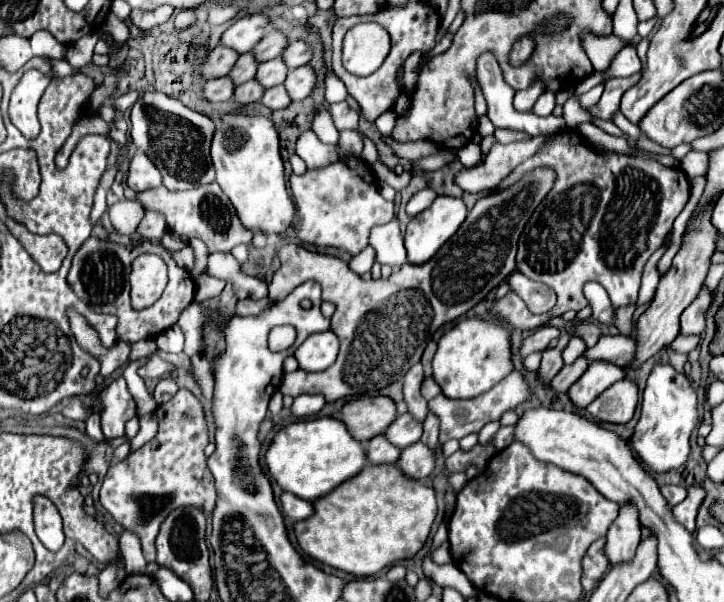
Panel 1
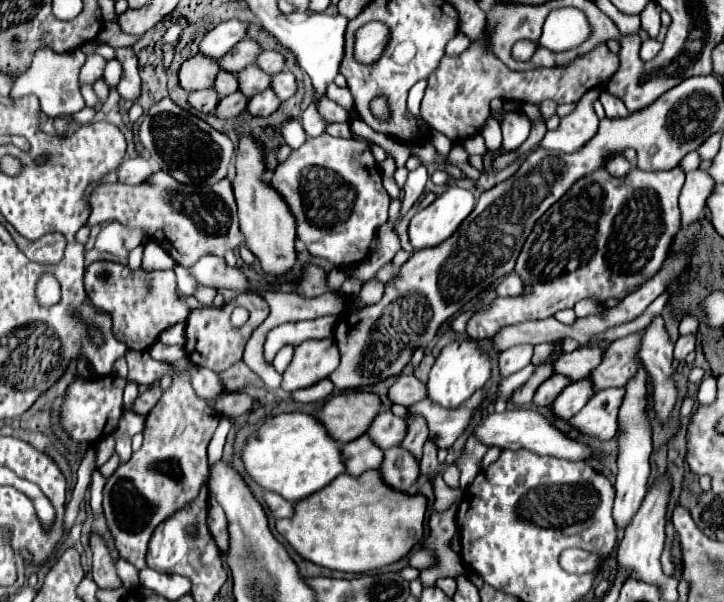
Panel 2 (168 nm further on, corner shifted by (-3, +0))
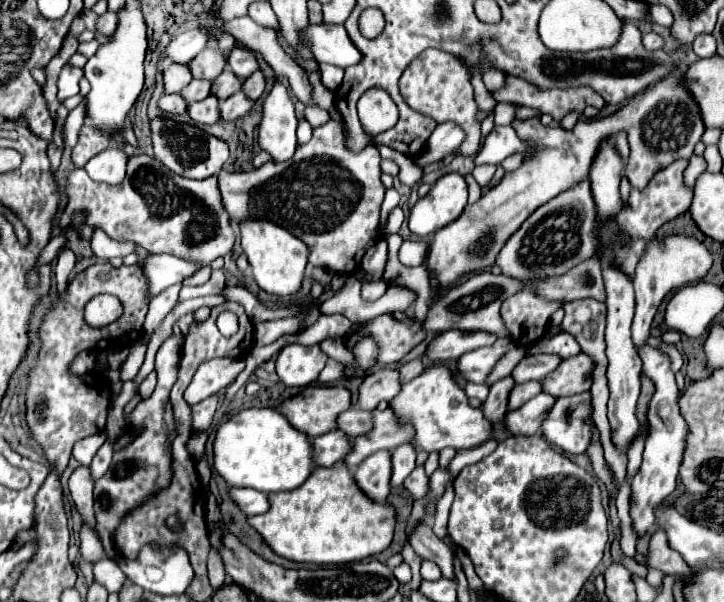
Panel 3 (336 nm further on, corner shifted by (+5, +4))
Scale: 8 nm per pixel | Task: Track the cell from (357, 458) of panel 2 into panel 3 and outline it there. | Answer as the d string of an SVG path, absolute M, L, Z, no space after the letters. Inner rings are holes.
M338 429L312 439L312 461L314 461L314 465L320 465L320 467L334 465L336 461L344 459L344 453L348 453L348 445L350 445L348 435L340 433Z

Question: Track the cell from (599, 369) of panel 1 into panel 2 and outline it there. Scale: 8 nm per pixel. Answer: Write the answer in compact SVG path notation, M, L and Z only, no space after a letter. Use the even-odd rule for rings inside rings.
M578 379L578 381L572 381L554 401L552 405L552 411L556 417L562 417L562 419L570 419L574 417L586 403L588 399L594 395L594 383L586 379Z

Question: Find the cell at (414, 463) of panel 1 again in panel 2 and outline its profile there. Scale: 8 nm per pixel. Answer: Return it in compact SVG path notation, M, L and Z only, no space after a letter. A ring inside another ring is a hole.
M404 447L384 451L384 465L380 467L382 477L388 479L388 485L394 485L396 491L410 491L420 475L420 463Z

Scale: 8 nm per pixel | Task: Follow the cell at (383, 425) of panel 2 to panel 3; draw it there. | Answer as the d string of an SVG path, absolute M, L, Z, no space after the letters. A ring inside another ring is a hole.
M350 407L348 411L340 413L340 417L336 419L336 425L348 437L358 437L360 433L366 433L372 427L370 421L372 421L370 413L364 413L362 409L356 409L356 407Z

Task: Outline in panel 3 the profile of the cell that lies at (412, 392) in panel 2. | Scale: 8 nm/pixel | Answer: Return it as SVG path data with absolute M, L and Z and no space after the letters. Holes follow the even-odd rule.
M378 369L364 377L358 387L358 407L364 411L376 409L380 401L390 401L400 391L396 369Z

